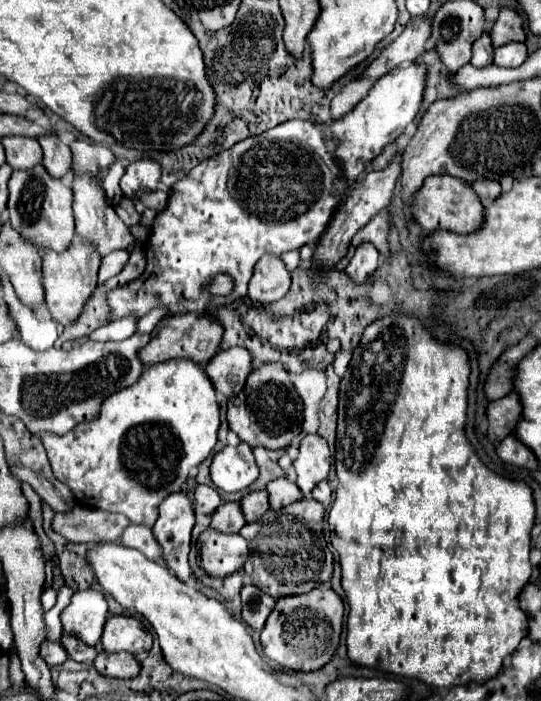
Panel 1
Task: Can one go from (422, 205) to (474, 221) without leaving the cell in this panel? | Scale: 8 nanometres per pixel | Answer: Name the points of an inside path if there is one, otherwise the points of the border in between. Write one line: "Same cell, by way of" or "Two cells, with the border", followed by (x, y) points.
Same cell, by way of (443, 215)

